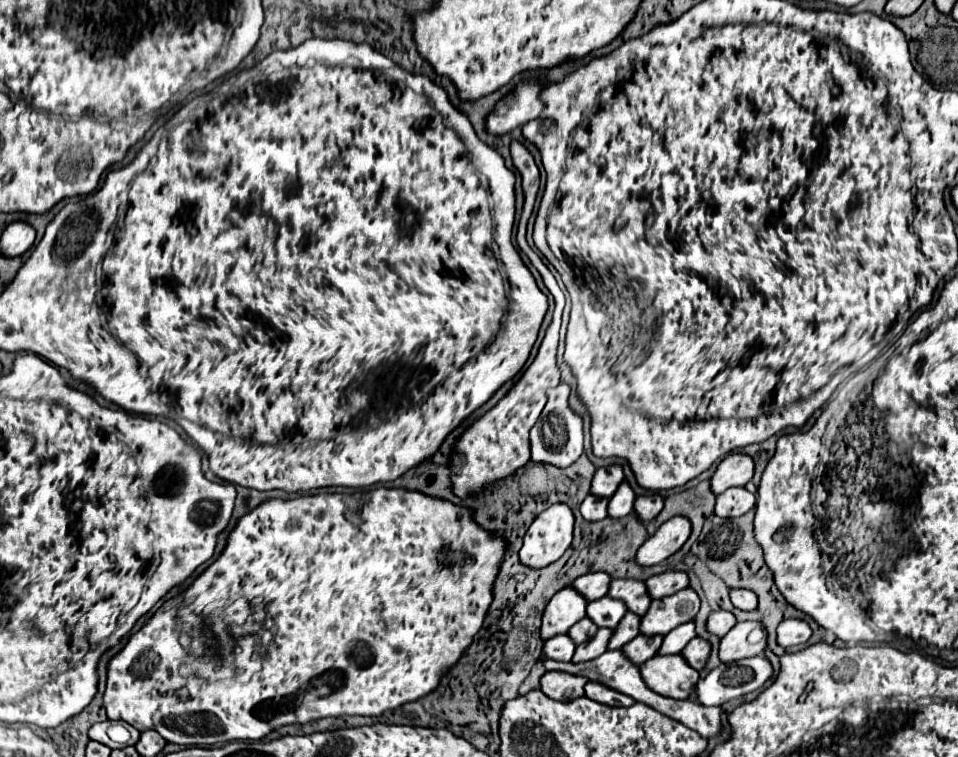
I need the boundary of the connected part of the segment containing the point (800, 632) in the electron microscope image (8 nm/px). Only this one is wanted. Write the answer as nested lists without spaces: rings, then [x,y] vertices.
[[[786,619],[776,629],[776,641],[780,647],[796,647],[810,639],[812,629],[802,619]]]

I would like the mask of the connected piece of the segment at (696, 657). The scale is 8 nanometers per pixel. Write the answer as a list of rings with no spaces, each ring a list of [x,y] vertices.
[[[694,637],[694,641],[690,641],[686,645],[686,649],[682,649],[680,655],[686,659],[686,663],[690,667],[694,667],[696,671],[702,671],[708,661],[708,655],[710,655],[710,645],[708,645],[708,641]]]

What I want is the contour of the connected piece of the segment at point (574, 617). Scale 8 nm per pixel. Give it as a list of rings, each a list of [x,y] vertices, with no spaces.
[[[566,587],[558,591],[544,609],[542,617],[542,639],[568,633],[568,629],[586,617],[586,599],[574,589]]]

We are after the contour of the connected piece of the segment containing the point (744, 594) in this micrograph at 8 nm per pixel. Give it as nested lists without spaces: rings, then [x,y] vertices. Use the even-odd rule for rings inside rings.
[[[748,589],[730,591],[730,601],[734,607],[738,607],[742,611],[752,611],[758,605],[758,597],[754,597],[754,593],[750,593]]]

